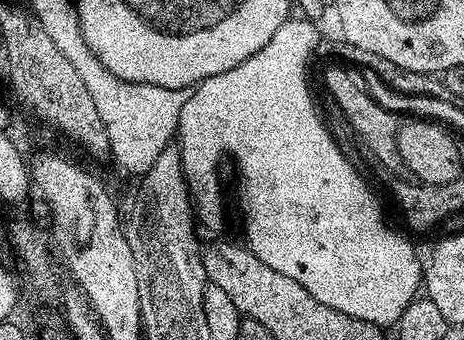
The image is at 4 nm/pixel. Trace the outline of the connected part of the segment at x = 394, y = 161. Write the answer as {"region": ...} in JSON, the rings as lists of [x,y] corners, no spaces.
{"region":[[[336,64],[333,68],[328,68],[324,72],[324,88],[332,95],[334,103],[340,107],[342,115],[348,119],[348,124],[360,135],[360,140],[372,151],[372,156],[384,168],[389,168],[392,172],[405,171],[402,162],[402,154],[398,154],[398,142],[396,141],[396,131],[401,126],[397,113],[383,109],[382,106],[374,102],[367,90],[366,81],[362,71],[357,68],[343,68]]]}

